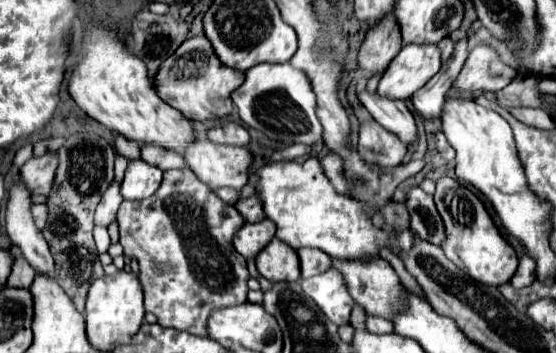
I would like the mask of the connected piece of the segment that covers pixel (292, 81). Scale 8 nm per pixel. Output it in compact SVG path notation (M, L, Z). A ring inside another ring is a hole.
M261 63L249 69L245 73L245 83L231 95L231 99L243 123L273 141L279 139L289 143L313 145L323 135L323 127L317 119L317 99L311 83L303 71L291 67L289 63Z

